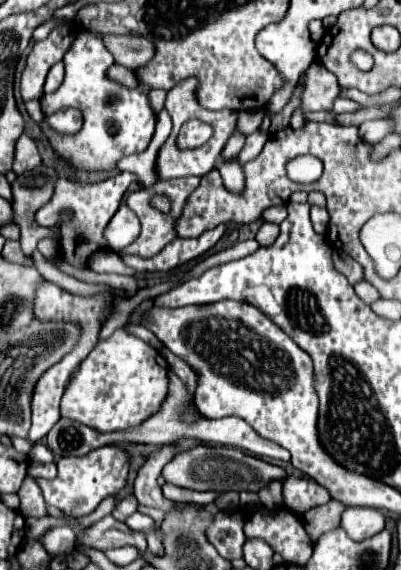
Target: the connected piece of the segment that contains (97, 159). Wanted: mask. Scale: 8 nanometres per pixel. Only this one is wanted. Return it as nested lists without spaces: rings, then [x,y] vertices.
[[[83,30],[63,56],[65,80],[69,80],[69,106],[81,110],[83,128],[75,136],[57,134],[47,123],[39,123],[43,133],[59,156],[69,160],[81,170],[111,170],[123,156],[143,152],[155,132],[155,112],[149,106],[147,84],[137,82],[135,88],[127,88],[115,80],[109,80],[107,70],[115,64],[113,54],[103,46],[101,38]]]

